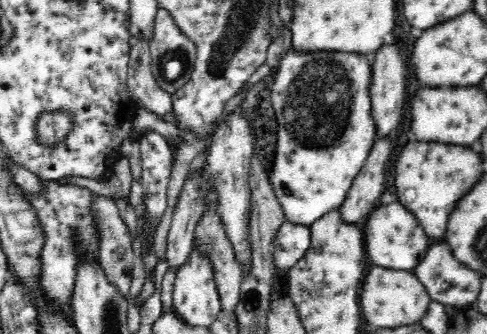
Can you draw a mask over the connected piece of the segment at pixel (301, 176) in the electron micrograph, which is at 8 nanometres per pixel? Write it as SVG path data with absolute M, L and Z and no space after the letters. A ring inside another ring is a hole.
M292 46L280 60L274 81L269 87L278 122L275 158L269 180L289 221L310 226L346 200L355 176L364 168L378 137L371 106L372 78L371 60L359 52L333 49L305 52Z

